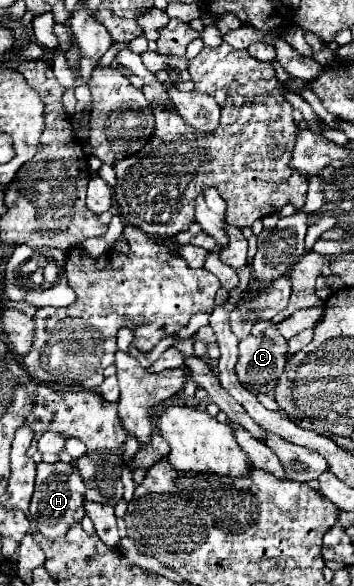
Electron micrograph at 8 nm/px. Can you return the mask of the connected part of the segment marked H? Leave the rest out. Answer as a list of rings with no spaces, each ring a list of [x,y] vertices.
[[[40,463],[36,473],[36,489],[30,503],[30,517],[34,527],[44,539],[62,537],[70,521],[80,521],[84,517],[84,485],[78,477],[78,469],[70,463]]]

